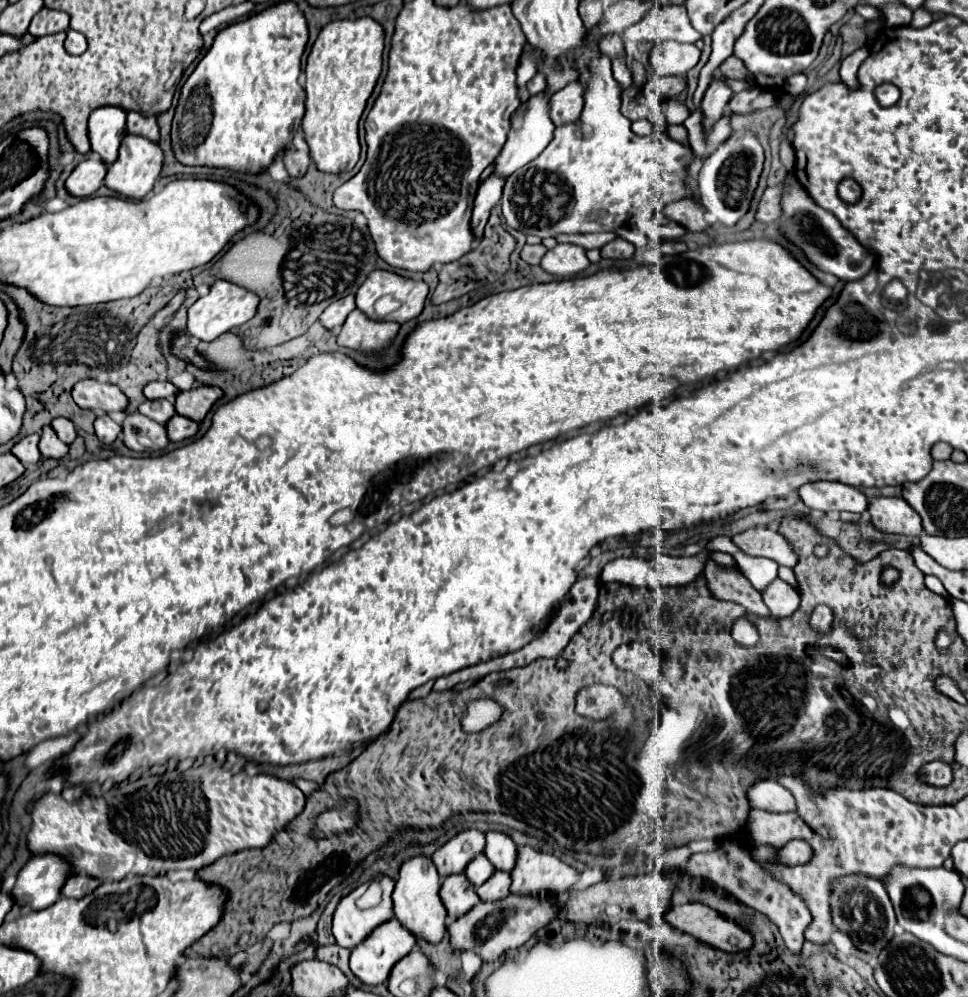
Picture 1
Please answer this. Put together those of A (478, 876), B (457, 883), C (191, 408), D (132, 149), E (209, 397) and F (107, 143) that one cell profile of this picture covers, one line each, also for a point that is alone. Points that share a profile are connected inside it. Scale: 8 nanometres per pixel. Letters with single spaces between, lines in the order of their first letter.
A
B
C E
D
F

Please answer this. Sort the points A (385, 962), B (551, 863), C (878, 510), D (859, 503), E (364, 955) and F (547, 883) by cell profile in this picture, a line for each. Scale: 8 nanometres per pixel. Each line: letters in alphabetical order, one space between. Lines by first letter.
A E
B F
C
D

